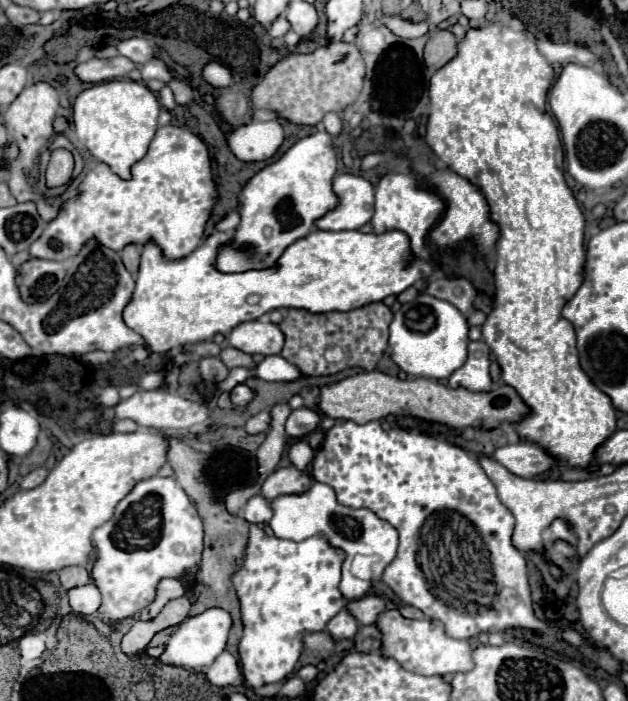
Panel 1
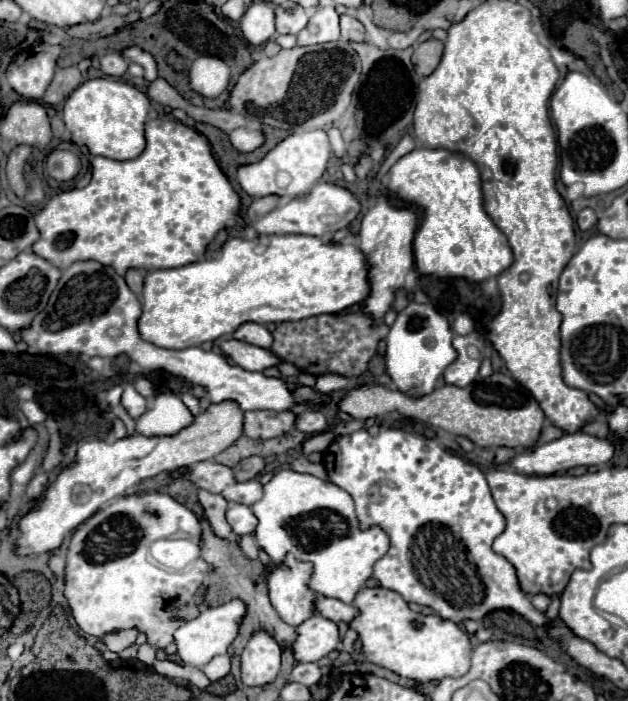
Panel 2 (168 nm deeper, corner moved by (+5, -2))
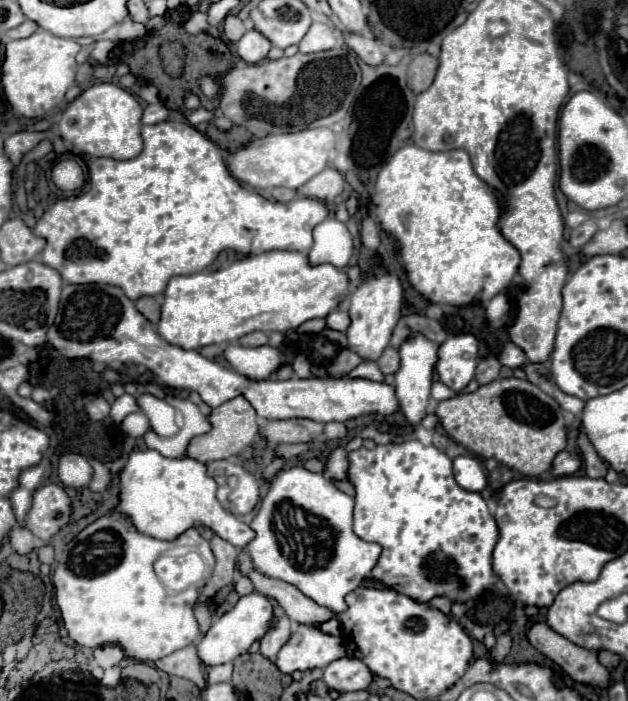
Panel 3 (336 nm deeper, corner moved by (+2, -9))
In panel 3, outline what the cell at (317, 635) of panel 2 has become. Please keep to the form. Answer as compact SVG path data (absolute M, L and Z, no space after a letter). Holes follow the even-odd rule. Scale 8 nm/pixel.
M296 625L292 637L280 649L276 665L282 673L306 671L306 669L324 669L328 663L346 657L346 649L340 637L324 633L314 625Z

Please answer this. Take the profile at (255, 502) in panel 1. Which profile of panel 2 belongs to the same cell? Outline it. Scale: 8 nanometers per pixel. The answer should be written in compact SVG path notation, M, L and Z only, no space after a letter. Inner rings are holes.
M245 504L229 506L227 512L225 512L225 518L227 518L227 522L231 524L231 528L233 528L233 532L235 532L237 536L253 534L255 528L257 528L257 518L253 516L251 508L245 506Z

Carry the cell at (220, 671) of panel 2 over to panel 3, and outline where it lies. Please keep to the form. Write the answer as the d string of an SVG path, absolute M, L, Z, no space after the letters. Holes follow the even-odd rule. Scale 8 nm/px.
M224 663L218 667L212 667L208 671L208 683L220 683L220 681L230 681L232 679L232 663Z

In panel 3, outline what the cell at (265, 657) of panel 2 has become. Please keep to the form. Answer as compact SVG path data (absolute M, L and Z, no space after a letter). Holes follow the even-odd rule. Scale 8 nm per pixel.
M280 613L276 623L268 629L268 633L260 641L260 653L266 657L276 657L280 647L290 639L290 619L286 613Z

